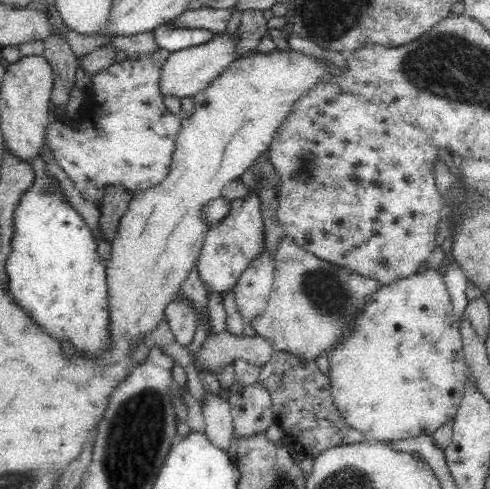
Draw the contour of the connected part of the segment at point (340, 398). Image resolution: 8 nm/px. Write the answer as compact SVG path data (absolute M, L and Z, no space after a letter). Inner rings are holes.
M430 267L381 286L362 306L350 332L330 350L328 362L329 390L338 415L360 432L365 441L432 436L444 424L453 422L468 381L467 364L459 317L455 315L442 273Z

